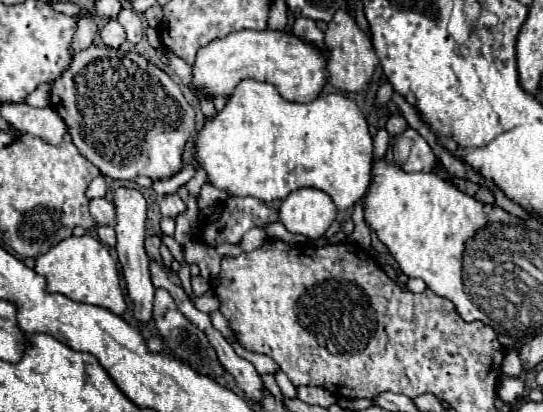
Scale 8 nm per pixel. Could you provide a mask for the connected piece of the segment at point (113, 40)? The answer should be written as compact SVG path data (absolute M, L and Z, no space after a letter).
M109 19L109 21L101 27L99 37L101 37L101 41L103 41L107 47L117 49L117 47L125 41L125 29L119 25L119 21Z

